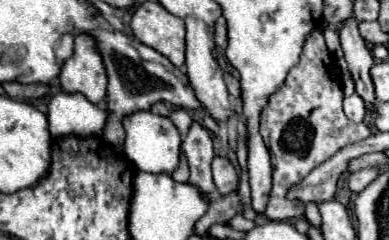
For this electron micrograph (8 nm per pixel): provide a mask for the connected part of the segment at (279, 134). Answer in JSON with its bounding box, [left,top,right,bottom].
[259,28,371,220]

